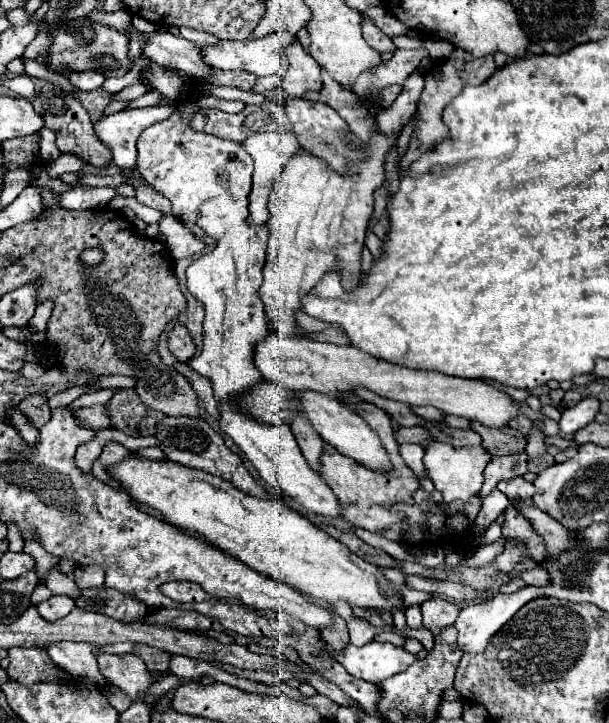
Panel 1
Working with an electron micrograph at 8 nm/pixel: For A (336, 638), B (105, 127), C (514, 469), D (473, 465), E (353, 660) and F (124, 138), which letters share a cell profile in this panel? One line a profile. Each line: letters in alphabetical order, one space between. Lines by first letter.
A
B F
C
D
E

